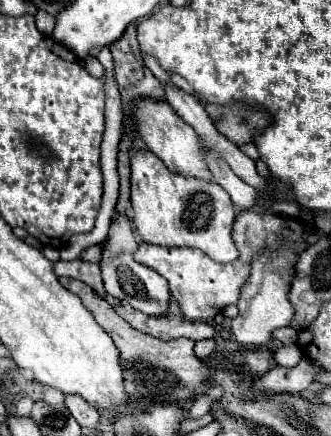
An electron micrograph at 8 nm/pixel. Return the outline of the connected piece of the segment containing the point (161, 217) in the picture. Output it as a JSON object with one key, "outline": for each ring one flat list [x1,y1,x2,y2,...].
{"outline":[[147,149,131,153,131,207,135,233,143,243,201,249,217,263,235,261,239,255,231,239,235,207,229,195,217,183,171,173]]}

